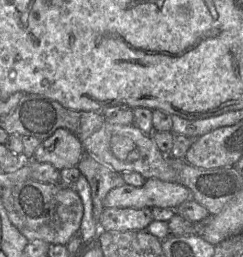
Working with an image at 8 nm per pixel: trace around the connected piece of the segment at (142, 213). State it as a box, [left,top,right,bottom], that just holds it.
[99,208,152,231]

